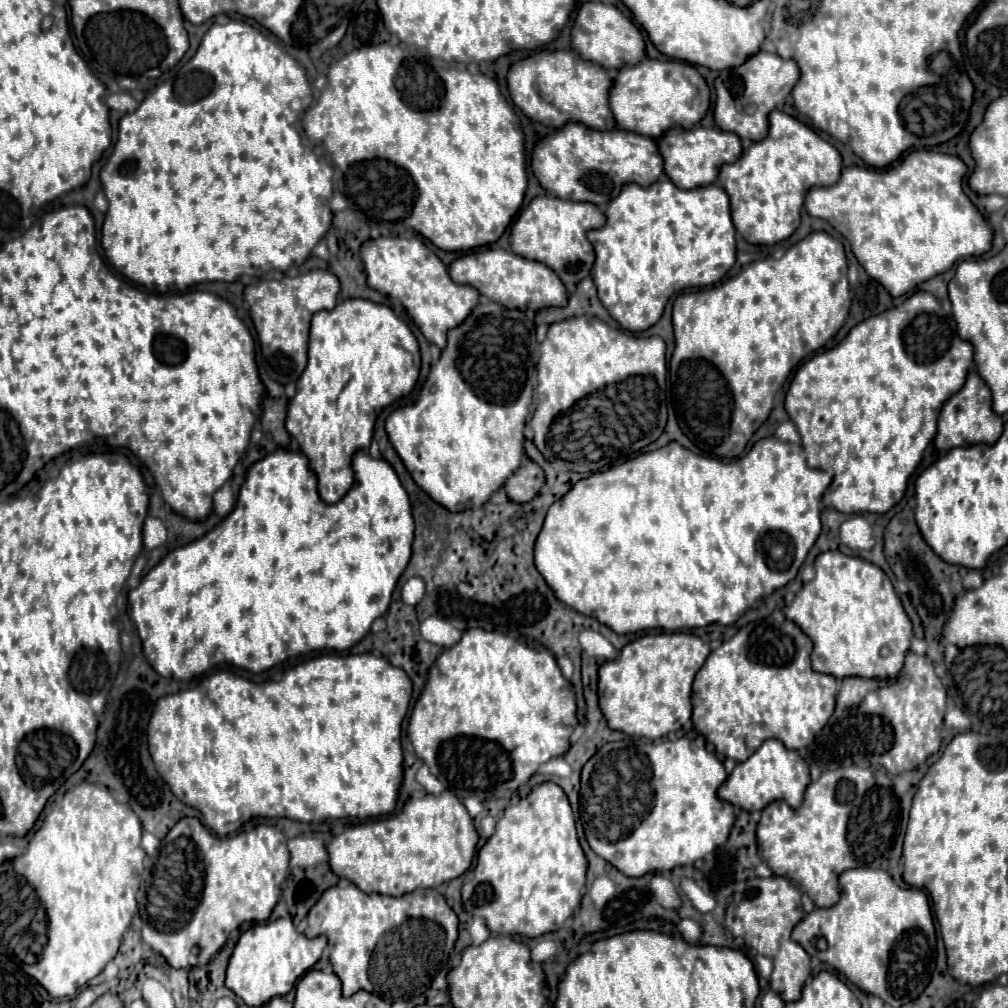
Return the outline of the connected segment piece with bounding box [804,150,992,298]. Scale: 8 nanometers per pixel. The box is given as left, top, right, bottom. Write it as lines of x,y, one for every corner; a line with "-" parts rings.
912,150
884,170
846,166
836,184
810,188
804,198
804,206
810,210
810,216
828,220
850,242
852,252
864,266
866,274
878,280
896,298
916,288
924,280
946,272
956,260
980,256
990,250
992,228
962,192
964,174
966,164
958,156

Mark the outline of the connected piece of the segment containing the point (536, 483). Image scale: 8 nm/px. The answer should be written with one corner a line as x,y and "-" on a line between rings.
524,460
518,472
514,472
514,476
508,476
504,490
512,502
522,504
522,502
530,502
540,492
542,486
544,486
542,468
532,460

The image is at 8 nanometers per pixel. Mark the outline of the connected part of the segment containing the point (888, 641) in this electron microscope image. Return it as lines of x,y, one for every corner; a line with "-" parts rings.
822,552
814,560
816,576
812,582
804,582
794,600
782,608
784,616
798,624
802,632
812,640
812,668
834,678
862,676
862,678
896,678
902,670
904,656
910,650
912,622
906,616
900,598
896,596
890,578
872,562
846,556
842,552

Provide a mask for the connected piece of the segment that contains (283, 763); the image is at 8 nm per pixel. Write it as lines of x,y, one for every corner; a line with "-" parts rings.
372,654
316,656
308,662
296,664
294,668
286,670
280,682
262,682
262,684
256,684
230,670
218,670
214,674
204,676
198,682
198,686
192,690
182,690
182,692
158,698
158,704
154,704
154,712
148,724
150,756
154,760
158,774
168,784
172,794
180,802
200,810
206,826
214,830
218,836
228,836
240,830
240,826
254,816
290,818
290,820
300,820
300,822
320,822
326,818
344,818
344,816
356,816
356,818
384,816
396,808
398,788
402,784
402,760
404,758
402,758
402,748
400,748
400,722
404,720
408,712
410,694
412,694
412,682
408,674
402,668
392,666
388,660
376,658

